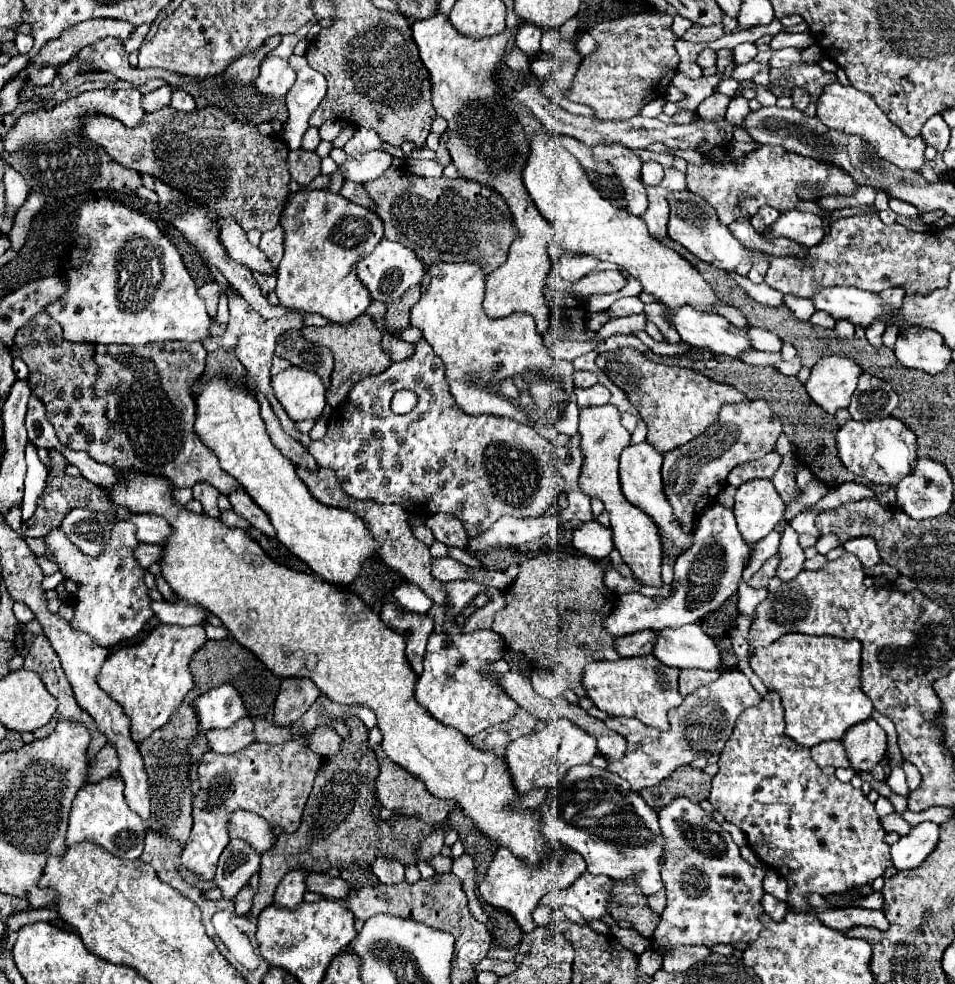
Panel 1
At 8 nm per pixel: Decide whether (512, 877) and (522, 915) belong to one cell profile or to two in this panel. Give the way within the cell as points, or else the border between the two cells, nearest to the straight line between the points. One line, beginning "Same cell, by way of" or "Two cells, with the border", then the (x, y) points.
Same cell, by way of (524, 901)

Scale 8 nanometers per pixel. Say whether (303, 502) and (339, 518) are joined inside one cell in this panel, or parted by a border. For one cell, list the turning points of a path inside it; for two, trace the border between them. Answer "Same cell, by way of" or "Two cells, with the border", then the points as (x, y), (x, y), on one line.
Same cell, by way of (319, 515)

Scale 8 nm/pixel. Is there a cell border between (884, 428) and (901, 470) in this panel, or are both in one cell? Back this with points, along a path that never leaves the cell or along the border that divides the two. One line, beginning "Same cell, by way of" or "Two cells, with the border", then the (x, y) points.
Same cell, by way of (889, 449)

